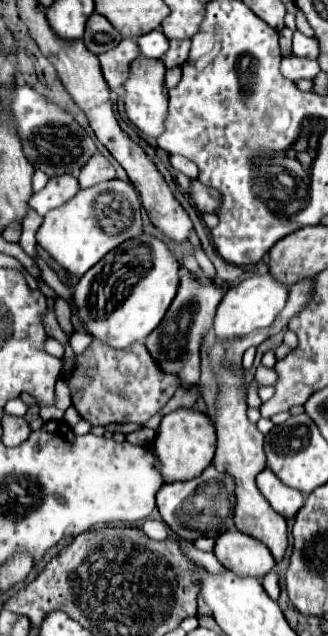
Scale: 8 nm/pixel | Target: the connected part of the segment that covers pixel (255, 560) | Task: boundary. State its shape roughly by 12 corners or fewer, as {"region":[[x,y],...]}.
{"region":[[239,530],[221,534],[217,560],[237,576],[275,566],[269,548]]}

